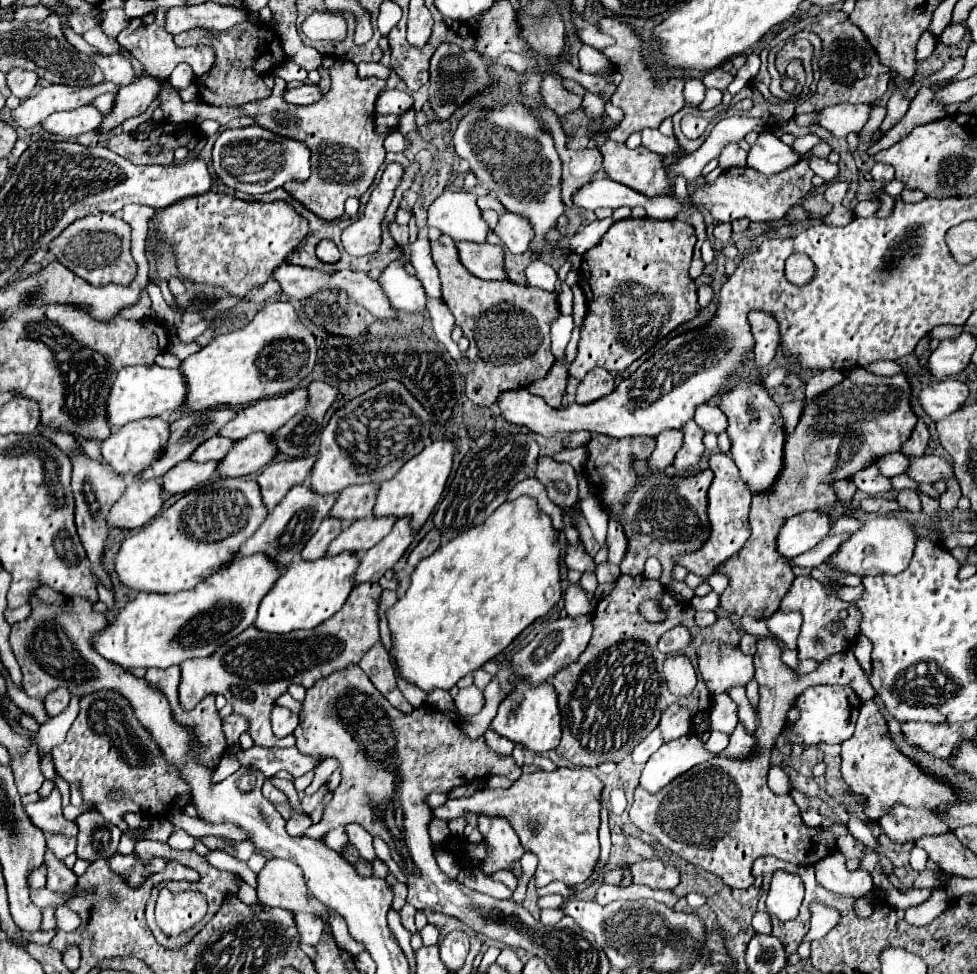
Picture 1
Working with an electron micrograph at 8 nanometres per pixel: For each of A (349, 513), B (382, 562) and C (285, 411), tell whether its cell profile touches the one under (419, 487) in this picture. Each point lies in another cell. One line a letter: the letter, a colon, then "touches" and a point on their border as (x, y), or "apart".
A: touches (374, 500)
B: touches (408, 524)
C: apart

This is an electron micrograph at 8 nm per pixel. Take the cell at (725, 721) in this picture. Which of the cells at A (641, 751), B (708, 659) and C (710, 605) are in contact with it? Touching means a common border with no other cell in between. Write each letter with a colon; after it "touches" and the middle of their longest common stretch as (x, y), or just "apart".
A: apart
B: touches (718, 694)
C: apart

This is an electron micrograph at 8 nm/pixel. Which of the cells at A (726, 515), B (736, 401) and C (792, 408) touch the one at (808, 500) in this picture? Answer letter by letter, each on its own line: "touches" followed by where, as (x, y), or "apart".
A: touches (746, 539)
B: touches (779, 470)
C: touches (798, 419)

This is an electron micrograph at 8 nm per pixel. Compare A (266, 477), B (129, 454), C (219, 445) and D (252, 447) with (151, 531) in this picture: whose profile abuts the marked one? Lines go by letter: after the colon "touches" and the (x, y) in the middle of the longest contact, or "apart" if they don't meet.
A: touches (260, 493)
B: apart
C: apart
D: touches (237, 477)

